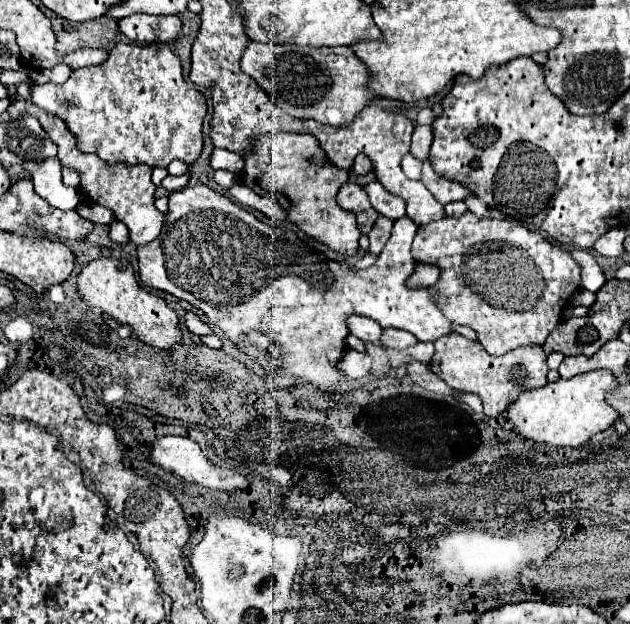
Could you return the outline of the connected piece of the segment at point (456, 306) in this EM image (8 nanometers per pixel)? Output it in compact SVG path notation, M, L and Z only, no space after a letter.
M472 212L420 226L412 242L412 256L416 262L438 264L442 268L440 280L434 284L442 312L452 322L470 326L478 334L478 342L496 356L524 344L544 344L574 292L582 288L582 268L564 248L510 220L478 218Z

